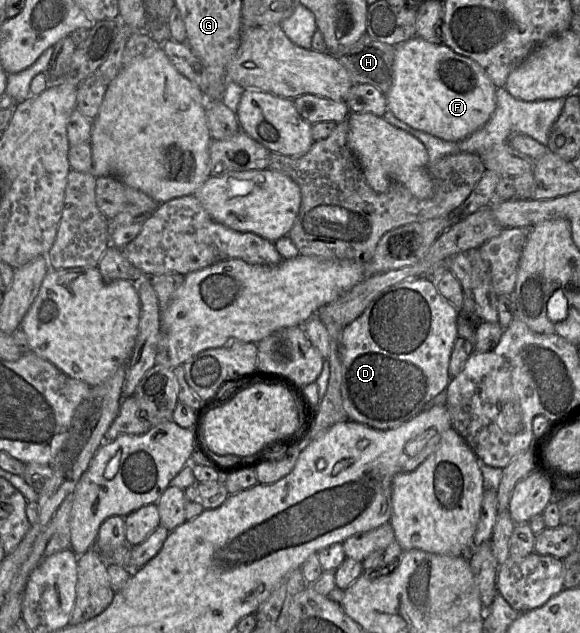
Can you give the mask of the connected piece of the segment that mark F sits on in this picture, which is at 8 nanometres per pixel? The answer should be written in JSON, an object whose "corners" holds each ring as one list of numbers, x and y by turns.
{"corners":[[414,36,396,47,393,84,385,95,387,108,410,127,446,141,460,141,481,128,496,107,496,87,473,60,454,52,444,44,435,44]]}

